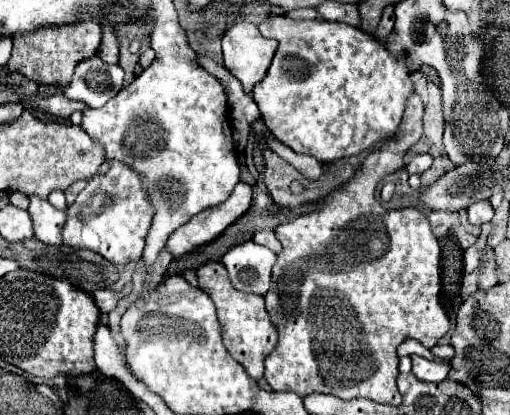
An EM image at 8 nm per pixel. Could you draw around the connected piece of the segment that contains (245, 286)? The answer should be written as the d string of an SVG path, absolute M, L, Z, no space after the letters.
M243 242L229 248L223 256L223 264L229 272L233 286L241 292L261 294L269 290L271 268L277 260L277 254L265 246Z

